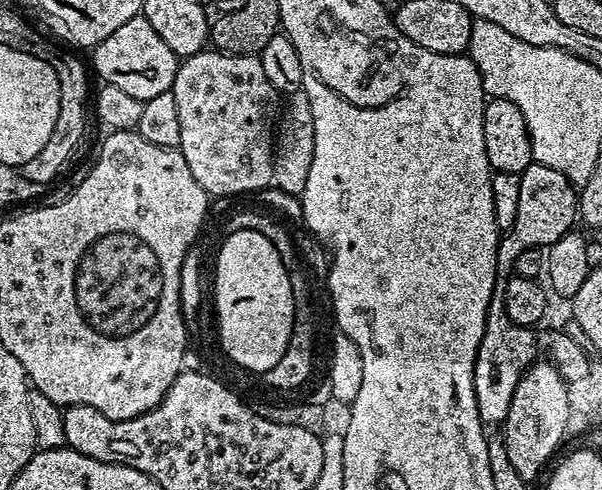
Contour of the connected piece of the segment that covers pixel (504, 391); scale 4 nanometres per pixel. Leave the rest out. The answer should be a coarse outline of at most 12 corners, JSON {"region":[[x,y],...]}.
{"region":[[492,298],[474,365],[484,424],[503,424],[535,337]]}

